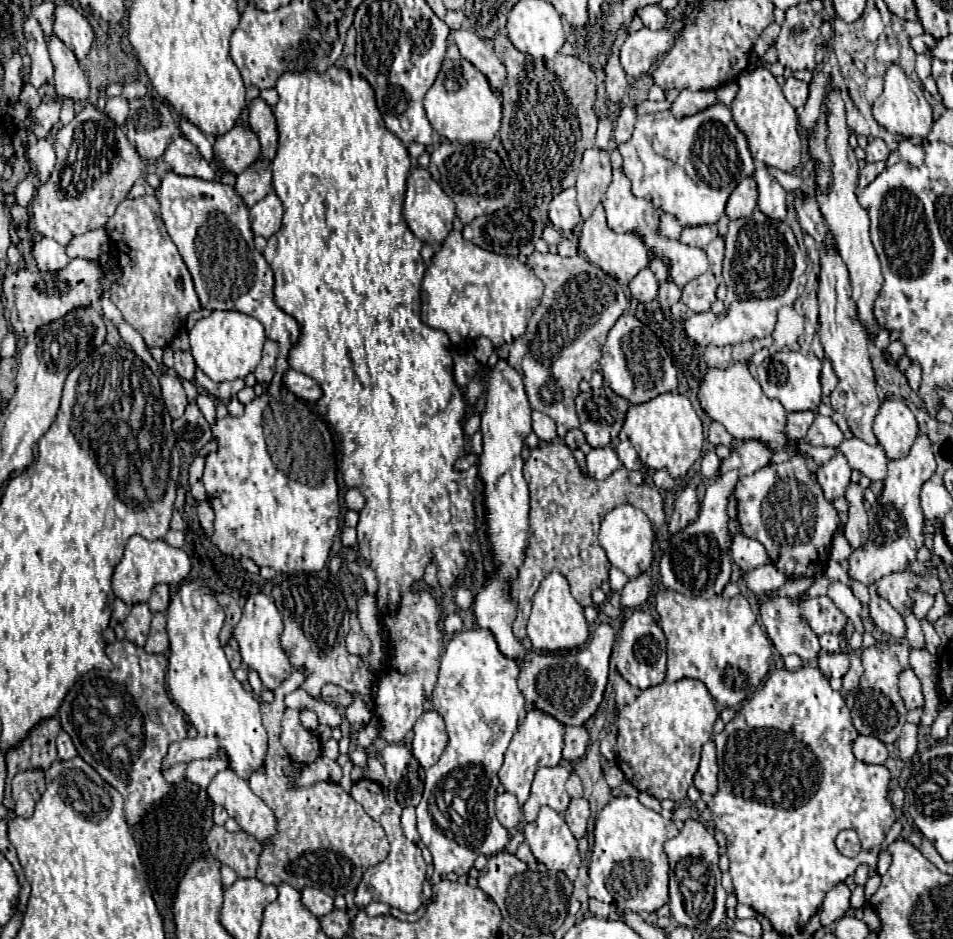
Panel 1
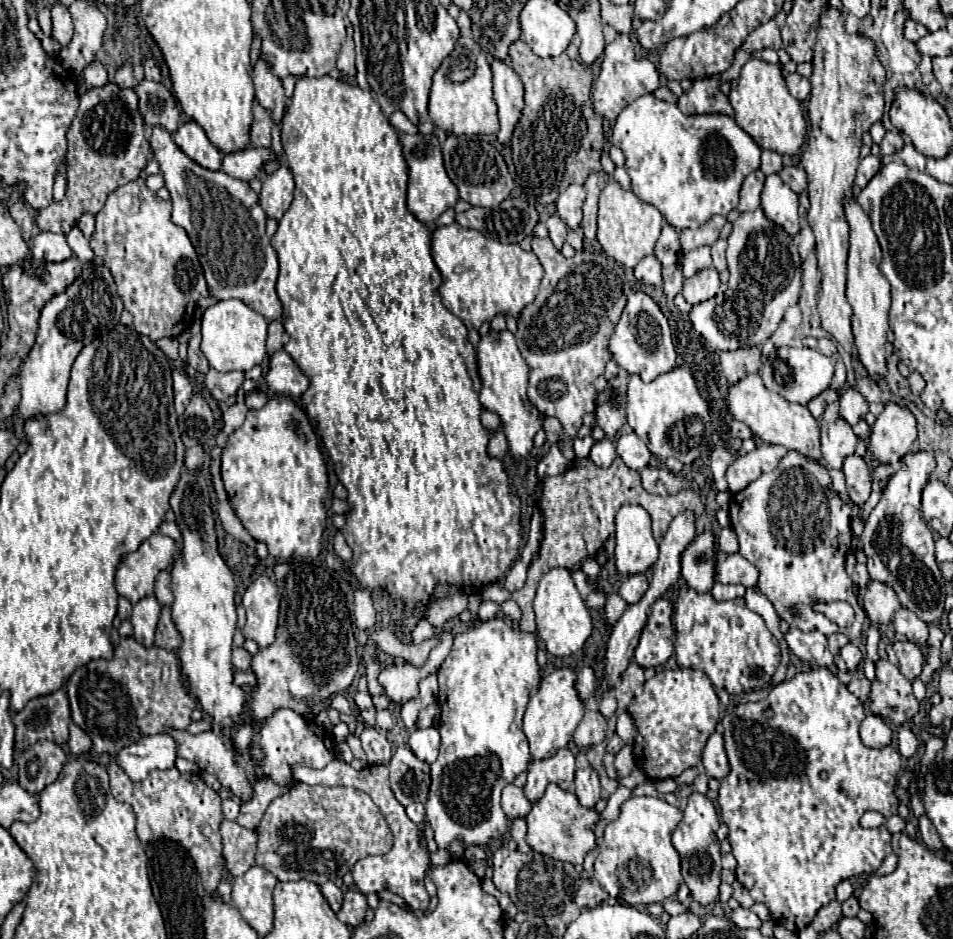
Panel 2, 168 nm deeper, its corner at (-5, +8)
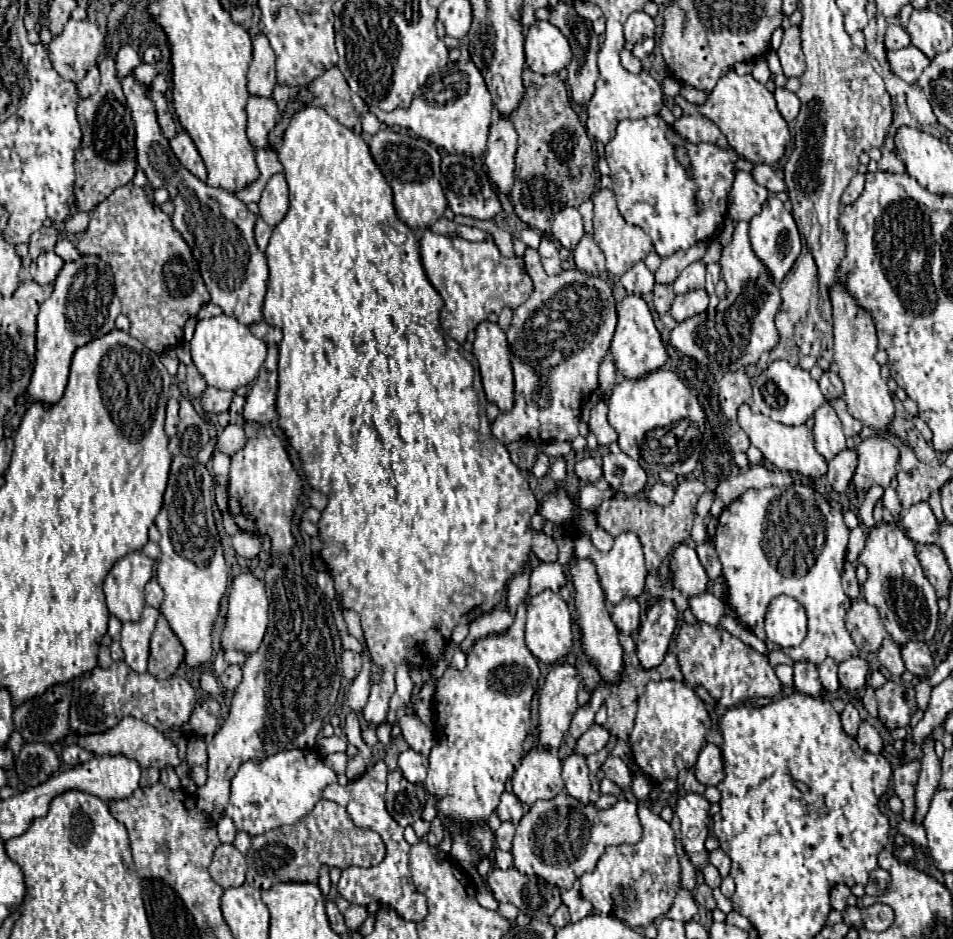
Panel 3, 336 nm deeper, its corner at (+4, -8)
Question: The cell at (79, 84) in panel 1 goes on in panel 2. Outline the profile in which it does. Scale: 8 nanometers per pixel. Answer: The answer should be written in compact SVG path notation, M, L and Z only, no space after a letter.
M54 4L52 6L52 36L62 44L62 46L68 46L70 38L72 38L72 16L70 16L70 10L68 6L64 4Z

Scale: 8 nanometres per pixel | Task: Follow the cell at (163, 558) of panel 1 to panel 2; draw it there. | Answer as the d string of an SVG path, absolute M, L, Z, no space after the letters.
M160 532L146 538L138 550L122 556L114 574L116 592L136 604L154 592L154 578L166 570L176 554L176 542Z

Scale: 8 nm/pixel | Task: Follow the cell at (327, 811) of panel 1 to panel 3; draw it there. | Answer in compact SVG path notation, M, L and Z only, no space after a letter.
M319 800L315 808L299 822L277 826L253 838L247 852L247 884L259 890L269 890L281 882L309 882L319 880L319 868L351 868L351 866L377 866L385 858L385 844L381 836L369 828L353 824L347 810L329 800Z

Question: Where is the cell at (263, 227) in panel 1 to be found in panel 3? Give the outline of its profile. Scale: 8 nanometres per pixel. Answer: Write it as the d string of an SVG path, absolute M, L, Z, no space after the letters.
M283 174L271 176L259 200L259 216L269 226L277 226L285 218L287 208L289 208L289 190L287 190L285 176Z

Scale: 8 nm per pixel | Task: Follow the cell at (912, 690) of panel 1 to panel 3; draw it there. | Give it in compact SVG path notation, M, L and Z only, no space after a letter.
M885 638L881 648L879 648L879 662L881 666L885 666L893 676L903 676L905 672L905 664L901 660L901 652L899 652L899 644L893 642L891 638Z

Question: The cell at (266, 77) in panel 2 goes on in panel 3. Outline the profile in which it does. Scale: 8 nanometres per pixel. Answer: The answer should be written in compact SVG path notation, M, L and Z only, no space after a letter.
M263 34L253 38L253 62L247 72L247 90L251 96L271 98L275 88L275 56Z

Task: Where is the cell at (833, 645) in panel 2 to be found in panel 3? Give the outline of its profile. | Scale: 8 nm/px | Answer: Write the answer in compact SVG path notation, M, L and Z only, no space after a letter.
M825 658L819 664L819 676L821 676L821 684L825 690L829 692L837 692L839 690L839 680L837 680L837 662L833 658Z

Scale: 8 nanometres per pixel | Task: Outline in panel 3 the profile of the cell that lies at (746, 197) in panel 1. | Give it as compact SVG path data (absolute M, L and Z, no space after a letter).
M737 172L729 194L729 218L733 222L749 222L757 212L761 212L761 204L767 200L767 196L769 190L757 184L749 172Z

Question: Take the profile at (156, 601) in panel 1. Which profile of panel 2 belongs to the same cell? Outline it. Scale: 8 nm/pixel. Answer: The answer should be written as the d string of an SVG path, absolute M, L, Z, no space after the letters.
M162 570L156 576L156 598L162 606L174 602L174 596L172 596L172 590L170 590L170 572L168 570Z

